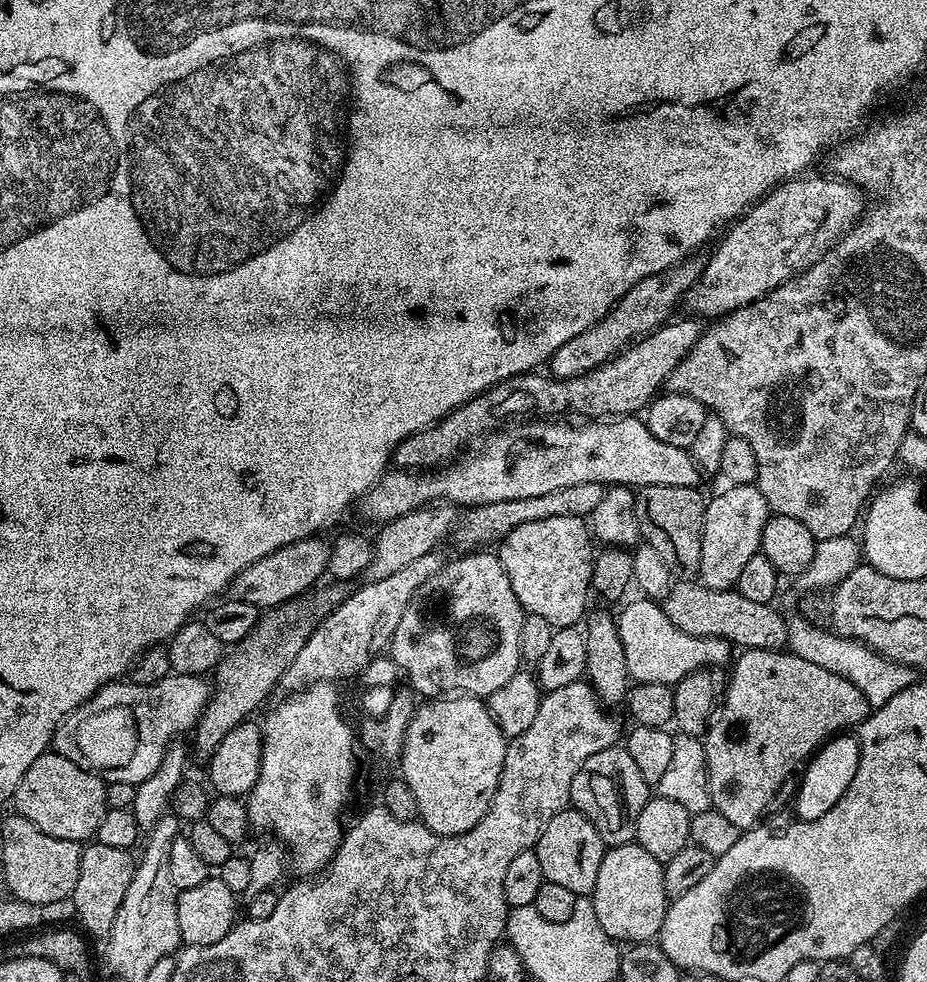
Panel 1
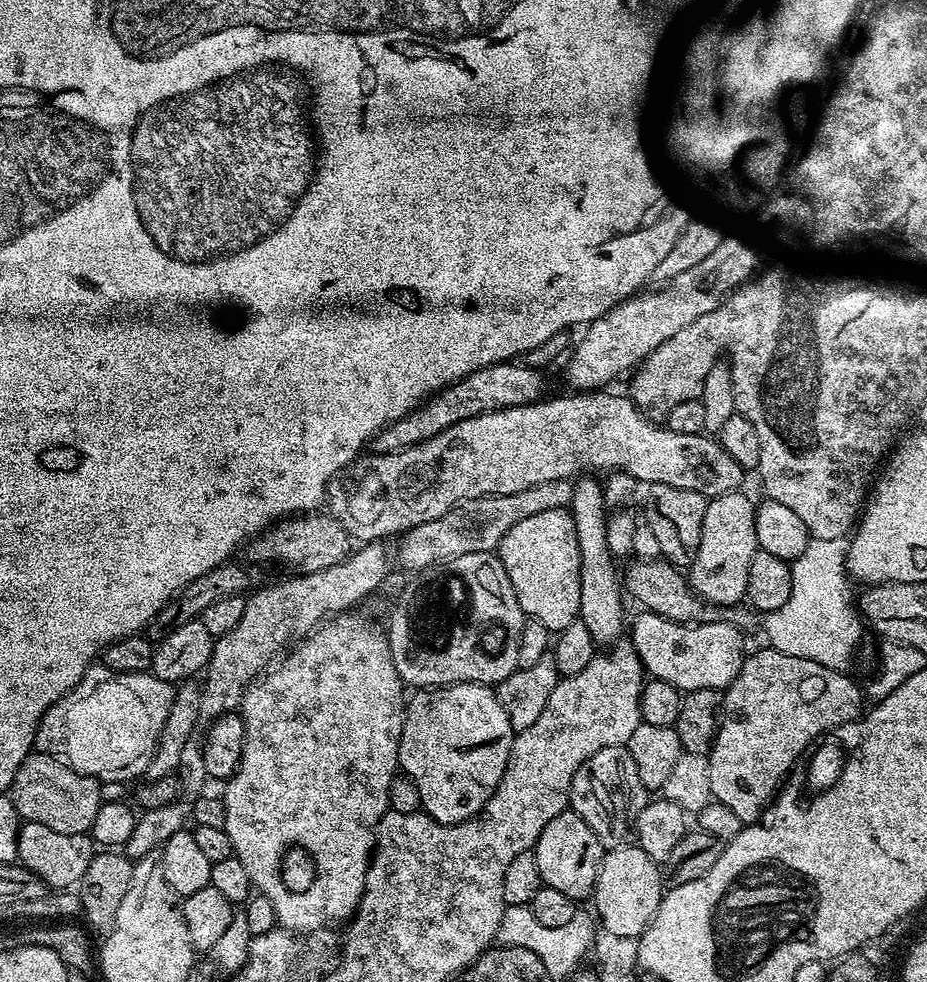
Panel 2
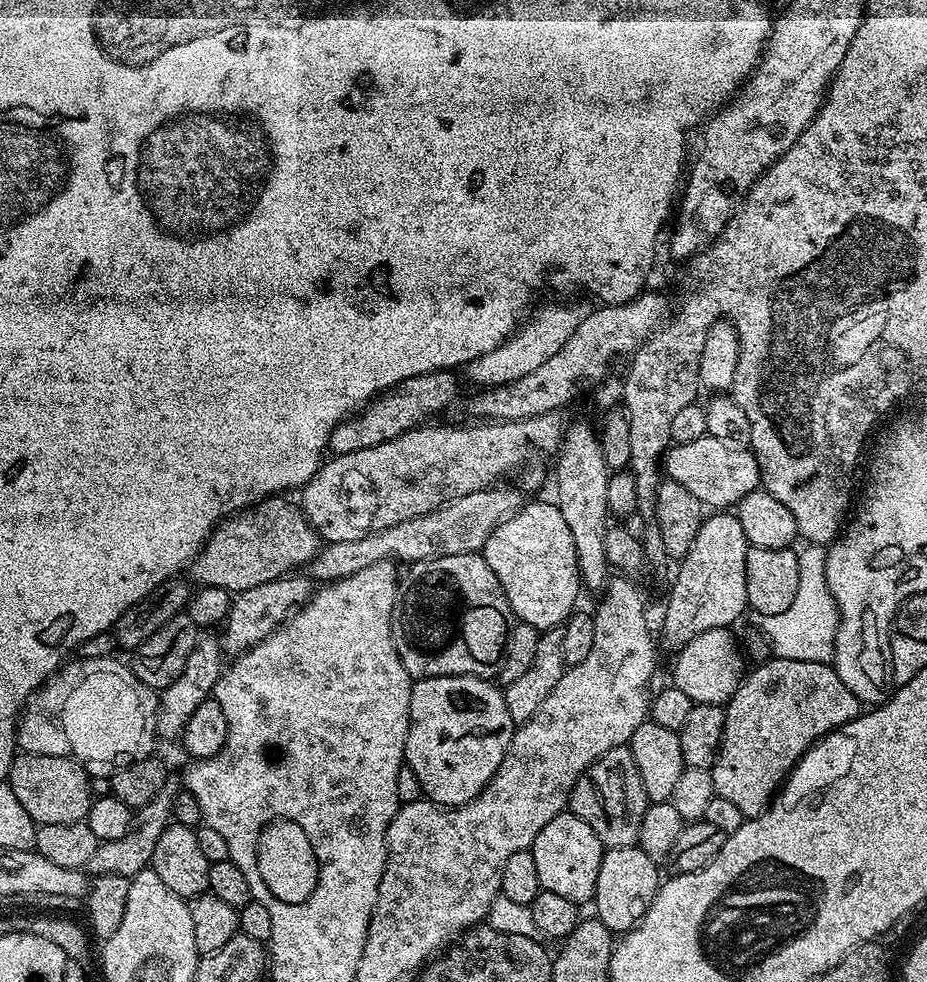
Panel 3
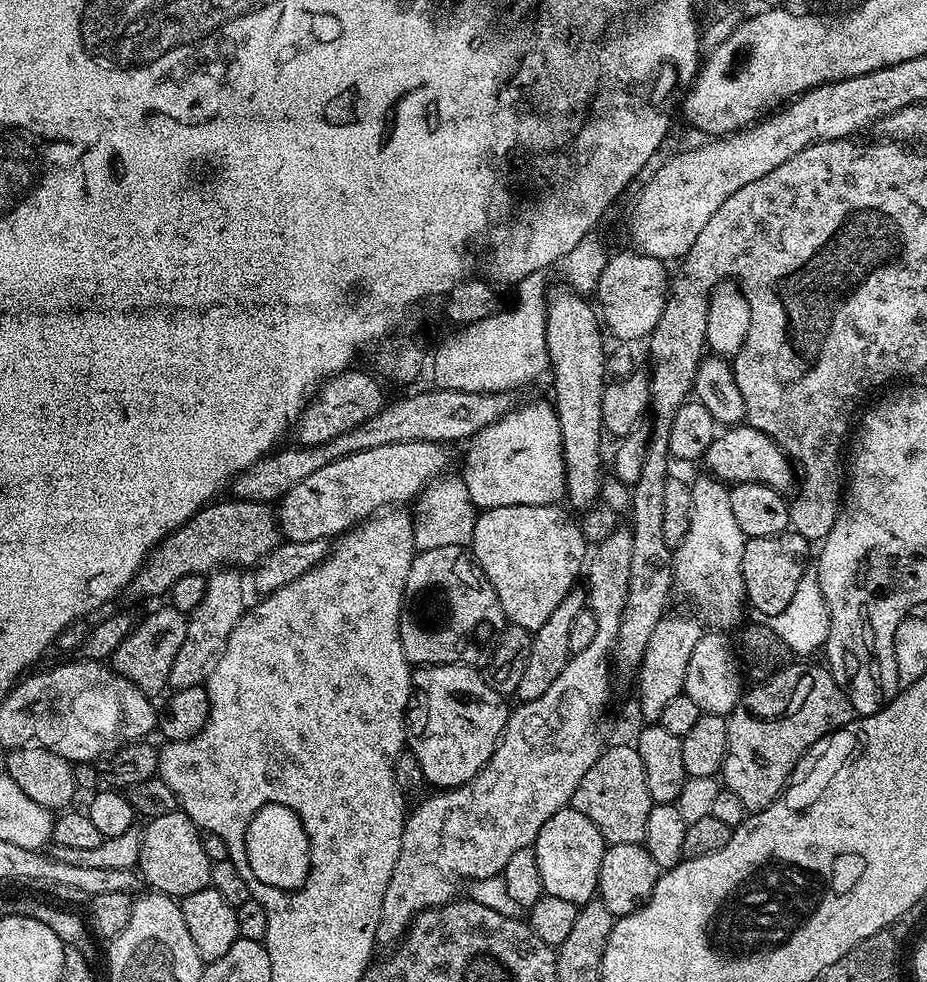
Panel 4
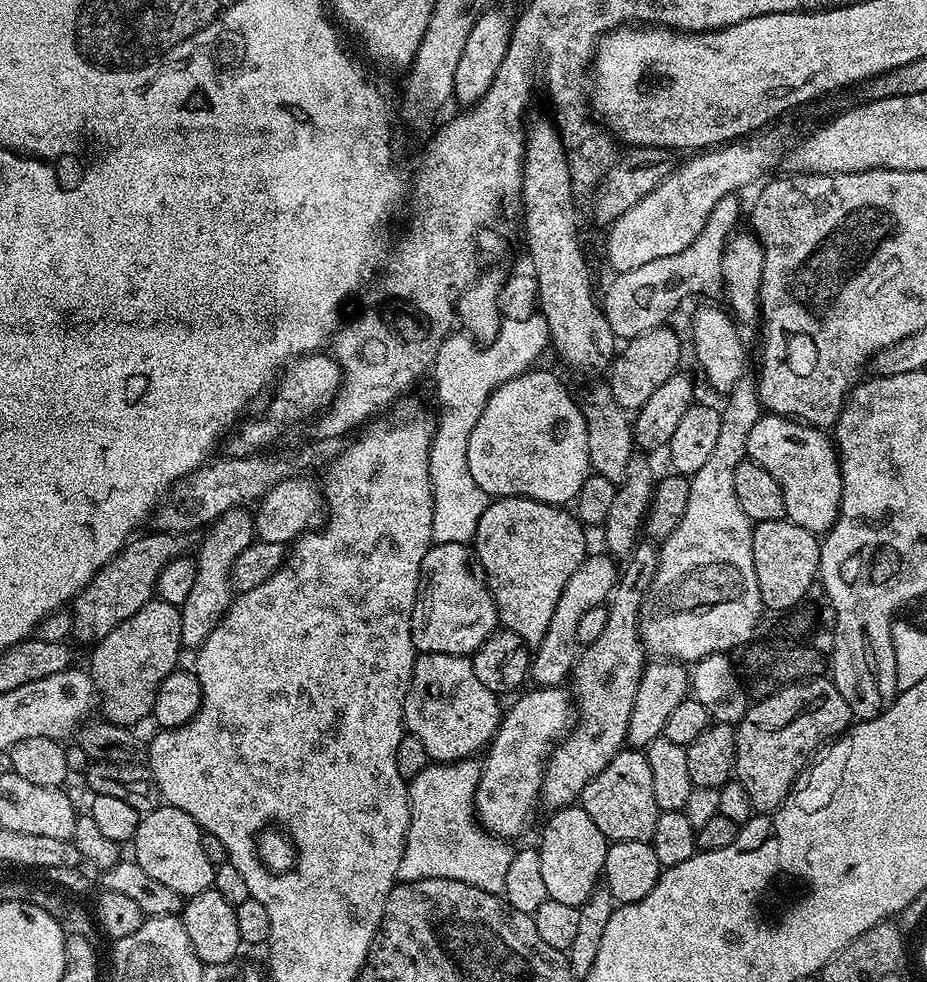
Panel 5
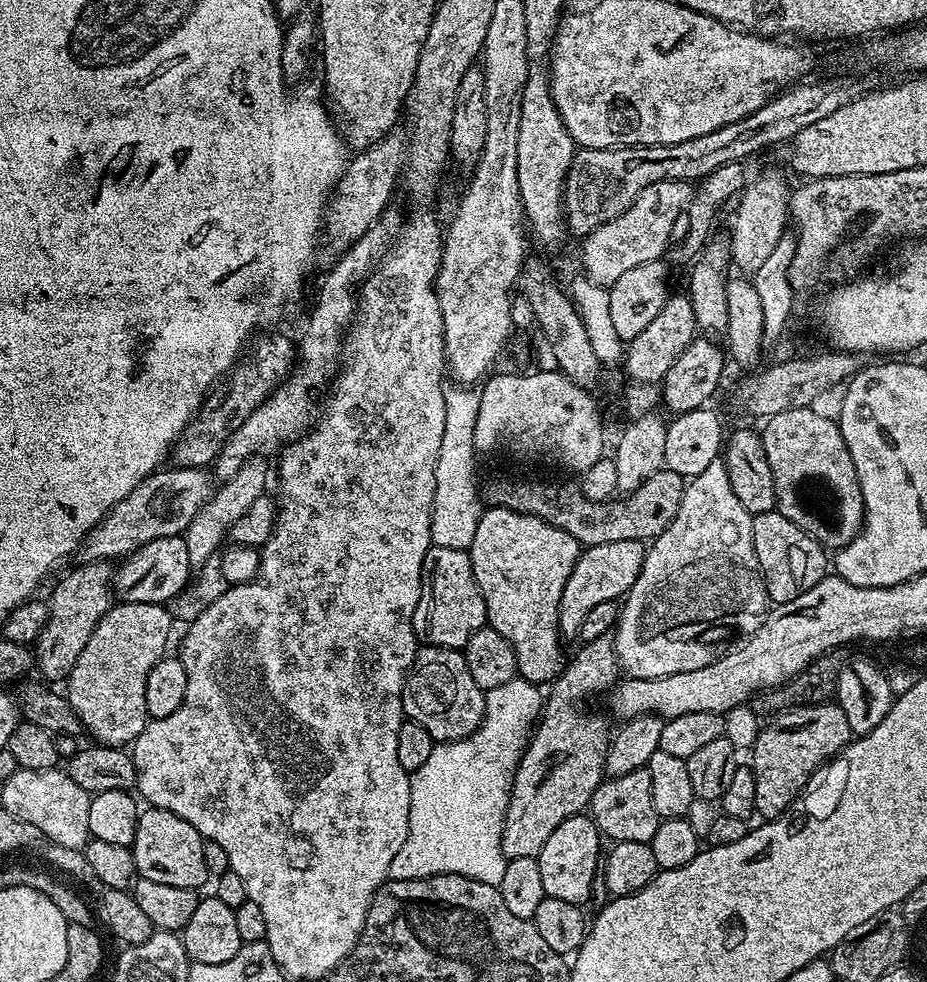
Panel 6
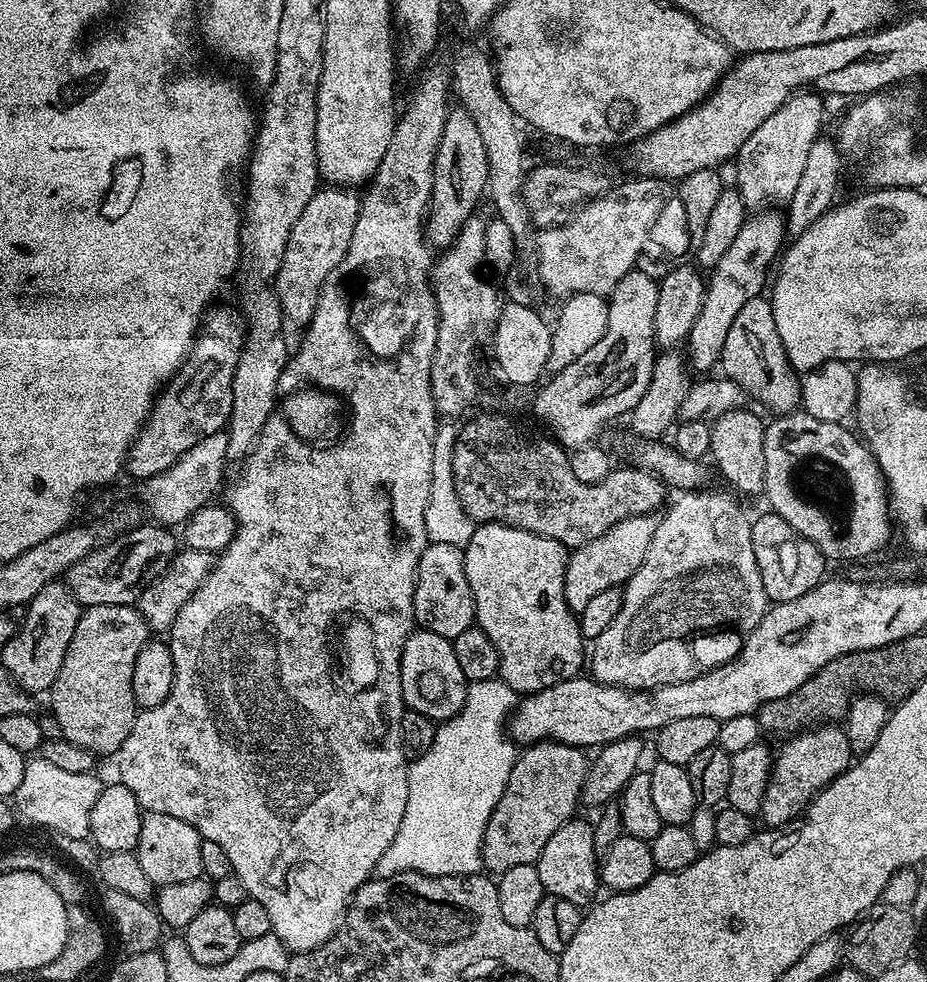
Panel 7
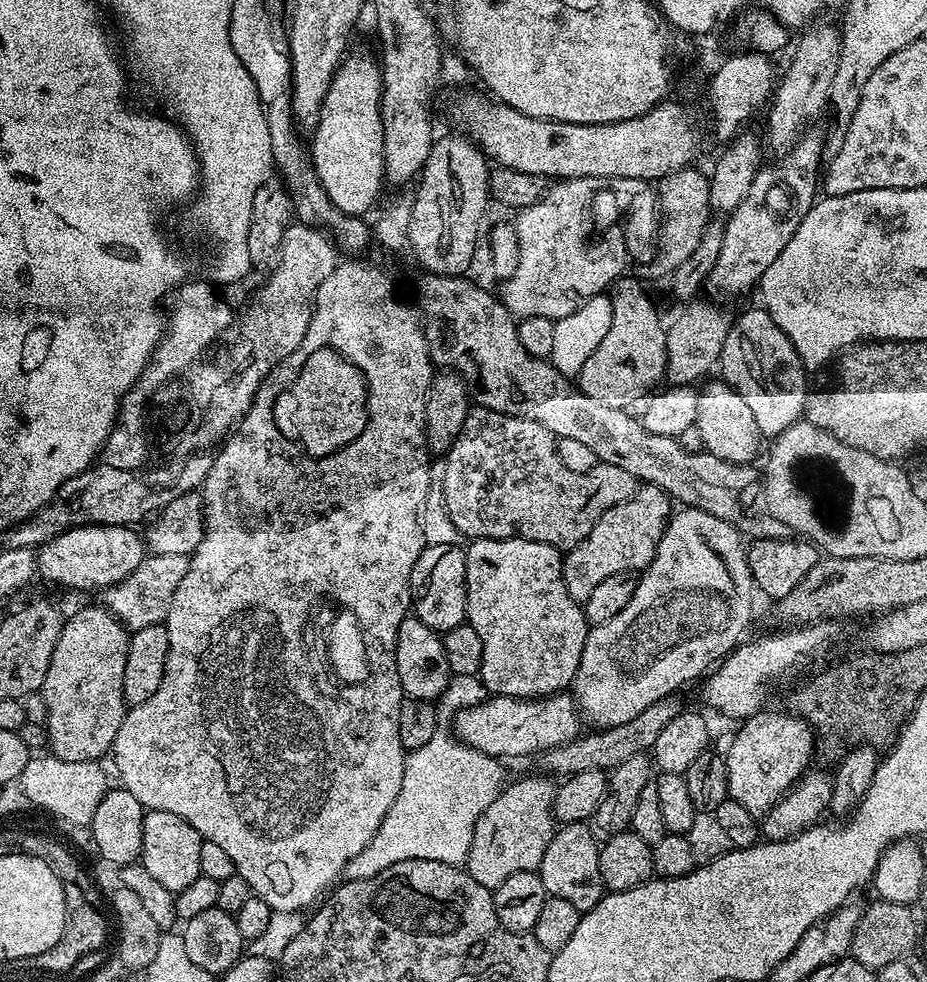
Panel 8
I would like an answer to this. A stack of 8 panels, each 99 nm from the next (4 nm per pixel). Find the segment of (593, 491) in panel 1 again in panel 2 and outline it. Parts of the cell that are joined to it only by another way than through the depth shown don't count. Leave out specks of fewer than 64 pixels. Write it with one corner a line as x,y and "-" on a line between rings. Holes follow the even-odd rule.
555,480
554,482
542,482
542,486
530,486
527,490
518,490
518,494
498,494
497,496
483,496
462,502
454,506
442,518
434,518
434,522
422,522
422,526
411,528
399,537
396,552
394,548
394,560
408,571
408,574
425,572
439,564
450,562
454,558
462,558
462,554
478,554
479,552
496,552
499,549
502,538
518,526
525,518
531,518
534,514
543,514
545,510
558,510
568,508
572,502
572,480

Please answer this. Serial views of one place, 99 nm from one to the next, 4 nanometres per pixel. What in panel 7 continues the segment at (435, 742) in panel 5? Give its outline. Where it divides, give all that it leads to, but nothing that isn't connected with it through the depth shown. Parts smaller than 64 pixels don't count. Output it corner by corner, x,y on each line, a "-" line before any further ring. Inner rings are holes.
421,627
409,634
400,659
400,685
405,709
426,714
426,718
437,722
454,718
464,704
469,683
462,674
462,666
458,666
452,641

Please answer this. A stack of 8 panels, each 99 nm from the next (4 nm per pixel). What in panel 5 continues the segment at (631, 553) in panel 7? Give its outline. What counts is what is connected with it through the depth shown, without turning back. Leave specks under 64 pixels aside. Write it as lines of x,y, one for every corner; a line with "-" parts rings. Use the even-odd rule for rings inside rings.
611,555
585,556
582,566
570,574
570,582
562,586
562,595
558,597
558,606
554,606
554,615
550,618
550,626
546,626
546,635
542,642
535,645
530,656
530,680
533,685
542,688
559,688
571,677
572,668
578,655
578,621
593,606
604,604
611,596
618,579
618,564

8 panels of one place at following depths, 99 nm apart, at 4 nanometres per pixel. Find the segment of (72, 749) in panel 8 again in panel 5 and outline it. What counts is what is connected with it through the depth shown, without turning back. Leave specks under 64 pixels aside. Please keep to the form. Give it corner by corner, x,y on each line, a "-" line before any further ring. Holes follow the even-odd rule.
154,598
146,606
142,606
142,610
138,610
138,614
134,614
130,618
126,618
126,622
114,626
114,630
110,630
110,634
106,634
106,638
95,641
92,650
92,657
88,660
86,671
92,677
92,685
96,688
99,711
104,711
101,712
103,719
107,720
109,724
125,726
136,726
139,720
147,721
152,714
158,686
162,686
165,678
171,672
177,671
178,668
176,659
179,658
180,652
182,653
180,609
175,604
167,604
162,599

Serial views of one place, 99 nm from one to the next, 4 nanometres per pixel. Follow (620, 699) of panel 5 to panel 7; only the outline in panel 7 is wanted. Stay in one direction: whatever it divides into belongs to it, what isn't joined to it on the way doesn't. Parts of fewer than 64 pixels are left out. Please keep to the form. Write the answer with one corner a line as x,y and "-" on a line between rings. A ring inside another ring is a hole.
555,742
525,747
517,755
506,790
502,790
502,798
498,798
498,806
494,806
482,838
480,859
489,873
535,864
554,830
577,815
576,803
581,803
580,791
590,763
589,757
584,756
587,755
573,744

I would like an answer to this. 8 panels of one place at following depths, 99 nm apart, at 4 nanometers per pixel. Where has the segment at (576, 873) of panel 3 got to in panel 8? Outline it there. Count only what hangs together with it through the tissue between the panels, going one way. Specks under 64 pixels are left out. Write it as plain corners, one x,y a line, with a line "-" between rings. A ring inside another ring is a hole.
587,823
560,824
552,833
546,854
542,854
538,871
548,895
570,902
570,906
577,908
581,914
598,906
600,899
606,895
600,869
600,844

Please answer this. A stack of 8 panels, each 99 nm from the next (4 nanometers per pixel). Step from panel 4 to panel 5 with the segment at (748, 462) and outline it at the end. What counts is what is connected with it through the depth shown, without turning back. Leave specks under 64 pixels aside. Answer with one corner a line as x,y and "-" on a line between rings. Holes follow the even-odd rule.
764,414
758,422
754,422
750,436
746,438
746,456
758,466
762,466
762,470
766,470
770,478
774,478
778,486
782,486
787,519
817,534
827,533
828,529
836,523
844,491
838,449
827,431
813,428
810,424
797,422
786,416

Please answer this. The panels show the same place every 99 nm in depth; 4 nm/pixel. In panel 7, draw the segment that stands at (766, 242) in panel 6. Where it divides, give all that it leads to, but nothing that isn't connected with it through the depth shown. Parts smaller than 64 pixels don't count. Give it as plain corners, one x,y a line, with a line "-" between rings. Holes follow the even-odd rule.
815,90
792,93
785,104
778,106
778,110
742,142
734,157
734,187
744,199
745,209
768,210
783,205
792,197
806,167
806,154
810,154
810,146
822,136
824,104
820,100
823,100
821,93

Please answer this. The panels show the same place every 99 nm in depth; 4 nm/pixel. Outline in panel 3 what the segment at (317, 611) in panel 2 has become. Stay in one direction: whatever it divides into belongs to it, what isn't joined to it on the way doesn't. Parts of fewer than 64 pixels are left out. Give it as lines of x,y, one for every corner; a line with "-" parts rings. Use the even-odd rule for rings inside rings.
289,574
274,582
262,582
251,590
233,595
232,608
222,625
222,648
229,657
241,656
248,649
262,642
274,629
280,627
297,608
308,603
314,584
307,575

